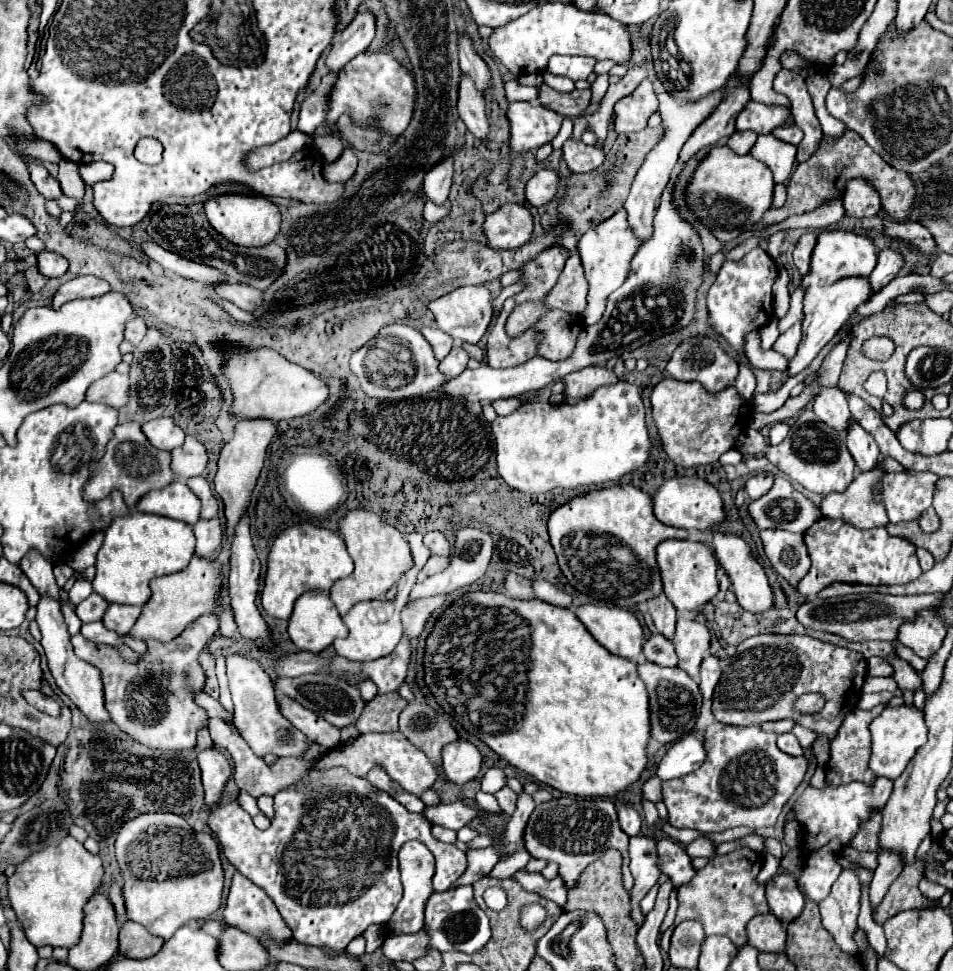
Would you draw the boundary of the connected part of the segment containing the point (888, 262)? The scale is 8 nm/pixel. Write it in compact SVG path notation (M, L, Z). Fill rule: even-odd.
M833 230L819 234L819 242L811 256L811 270L801 280L805 290L805 308L803 308L803 340L799 344L797 356L789 362L789 374L799 374L803 368L809 366L809 362L819 354L819 350L839 332L839 328L849 320L849 316L855 312L859 304L863 304L873 292L881 290L885 284L889 284L899 270L903 268L903 256L895 248L883 248L879 250L879 262L877 262L877 248L873 242L865 236L853 234L849 230Z

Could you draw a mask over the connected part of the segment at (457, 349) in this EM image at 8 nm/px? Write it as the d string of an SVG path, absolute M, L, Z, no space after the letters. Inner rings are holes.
M453 346L451 352L441 360L439 364L439 370L447 376L447 378L453 378L453 376L459 376L465 368L467 368L467 360L469 360L469 354L463 350L463 346Z

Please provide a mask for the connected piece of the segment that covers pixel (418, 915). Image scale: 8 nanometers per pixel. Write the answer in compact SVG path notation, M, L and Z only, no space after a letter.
M415 840L405 842L399 850L399 870L401 870L401 882L405 888L405 896L401 898L397 910L393 912L393 916L389 920L389 932L391 934L417 934L423 926L425 900L433 894L433 888L431 888L431 878L435 872L433 854L421 842L415 842Z

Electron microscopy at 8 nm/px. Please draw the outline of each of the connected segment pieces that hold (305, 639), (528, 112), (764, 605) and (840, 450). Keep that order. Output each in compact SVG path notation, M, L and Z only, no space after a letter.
M309 590L297 598L289 618L289 636L299 650L309 652L321 652L335 638L347 636L347 626L331 604L329 592Z
M513 102L507 116L511 122L511 148L515 154L525 154L551 142L563 120L555 110L533 102Z
M713 530L711 532L711 548L713 548L713 554L715 554L719 566L729 576L733 592L735 592L741 608L745 608L749 612L765 612L769 606L773 606L773 590L767 582L767 574L763 572L763 566L753 558L749 544L741 536Z
M811 408L803 410L799 418L791 422L789 436L779 446L767 446L765 458L773 466L777 466L791 482L797 482L803 488L821 496L827 496L829 492L845 492L855 478L855 460L847 450L845 436L815 420Z

